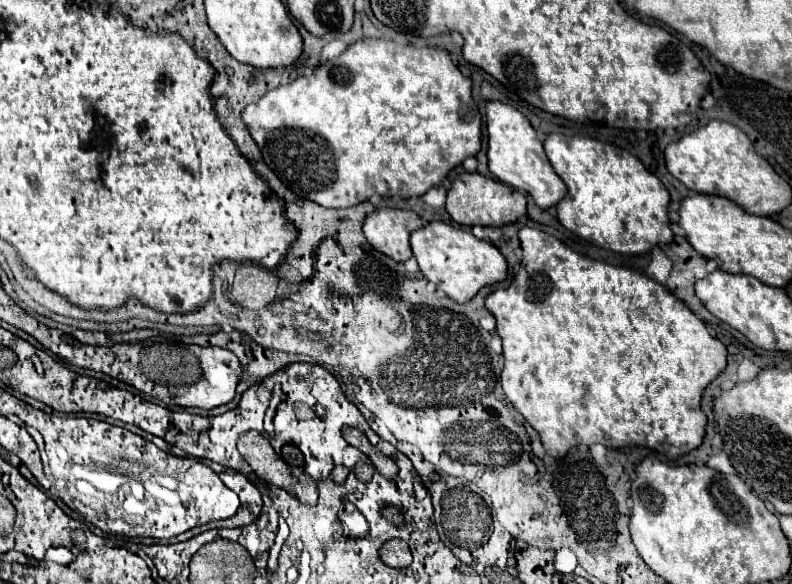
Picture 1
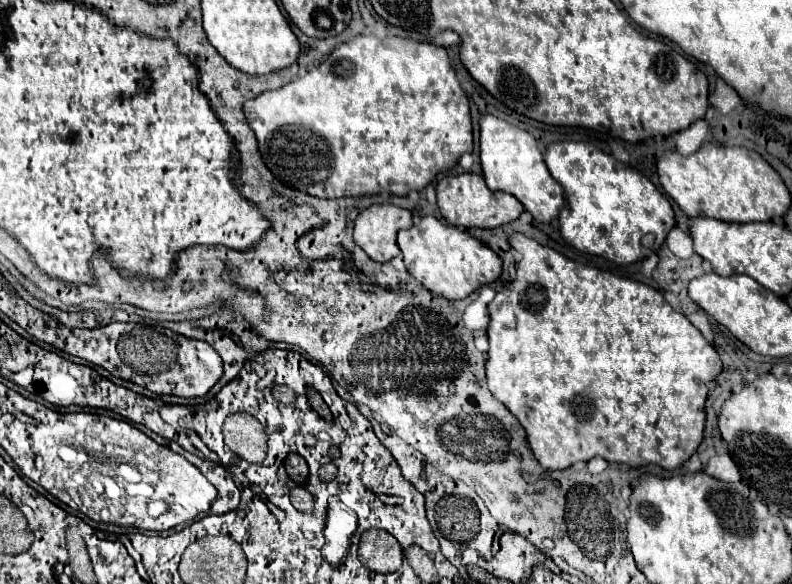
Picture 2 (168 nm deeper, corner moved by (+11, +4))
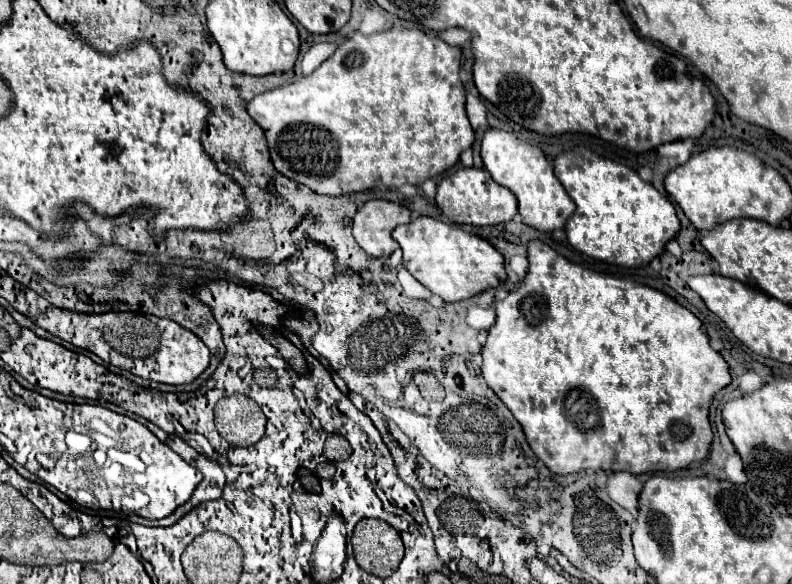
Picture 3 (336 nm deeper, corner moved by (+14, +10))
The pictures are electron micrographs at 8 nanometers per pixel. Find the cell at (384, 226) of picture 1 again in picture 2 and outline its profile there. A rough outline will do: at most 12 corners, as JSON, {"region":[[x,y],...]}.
{"region":[[373,204],[357,216],[353,240],[375,262],[401,254],[397,232],[413,214]]}

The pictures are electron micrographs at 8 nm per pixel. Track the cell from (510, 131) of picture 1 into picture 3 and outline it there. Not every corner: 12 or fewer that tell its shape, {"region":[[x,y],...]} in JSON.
{"region":[[488,128],[484,168],[524,224],[564,230],[576,206],[540,148]]}

